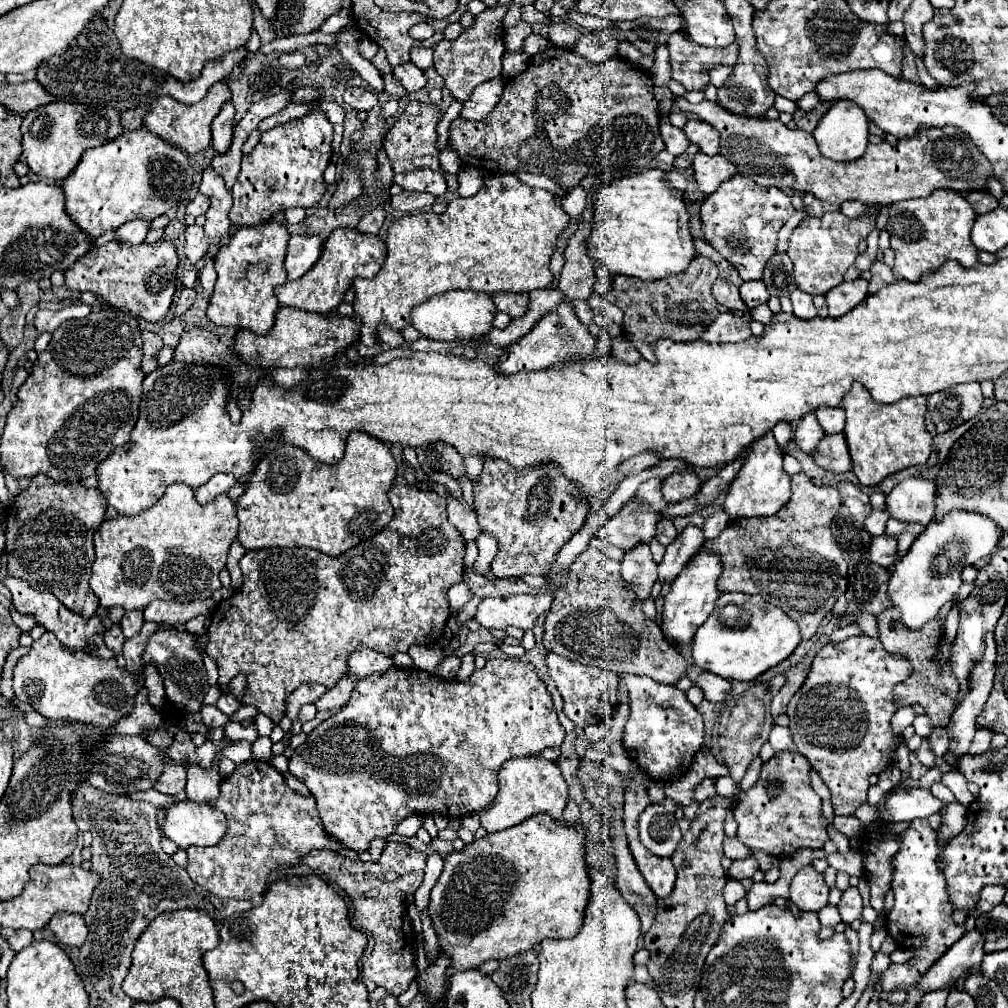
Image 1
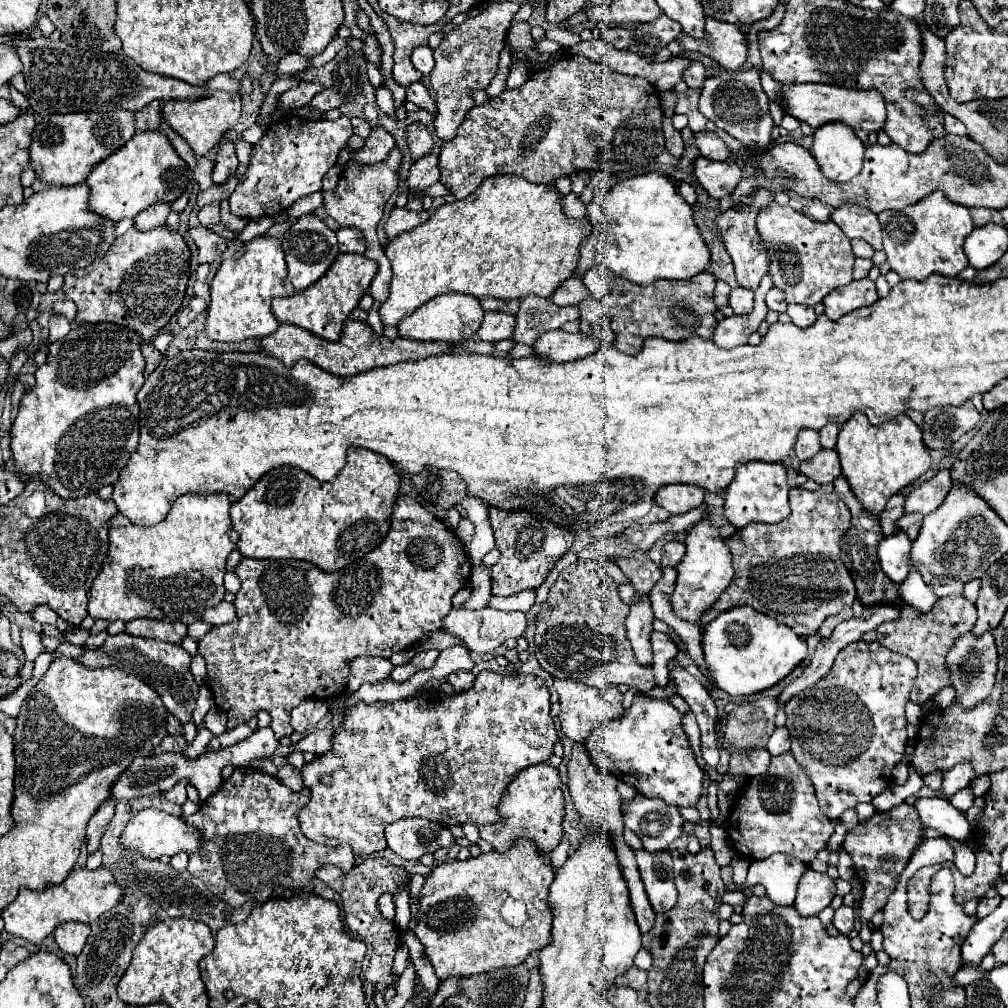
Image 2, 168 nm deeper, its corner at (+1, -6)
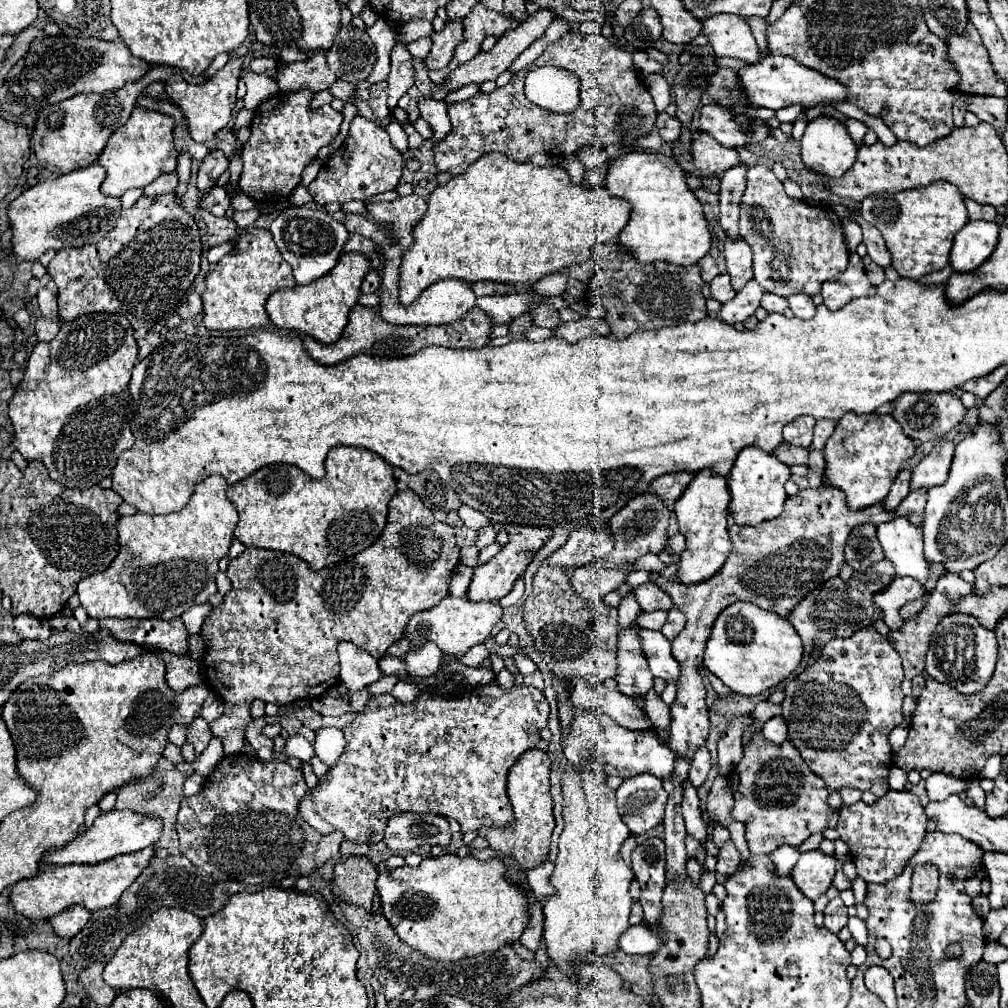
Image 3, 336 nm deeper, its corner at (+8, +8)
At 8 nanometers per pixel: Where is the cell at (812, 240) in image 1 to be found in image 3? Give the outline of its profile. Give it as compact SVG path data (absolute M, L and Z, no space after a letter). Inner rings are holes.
M751 166L745 174L747 186L741 200L741 238L751 246L753 250L753 276L761 284L765 292L777 294L777 296L791 296L797 292L805 292L809 296L819 294L819 288L825 280L837 278L841 272L845 272L849 262L849 250L843 238L841 220L833 212L833 208L825 206L809 206L803 200L795 200L785 194L783 184L775 178L773 170L765 166Z

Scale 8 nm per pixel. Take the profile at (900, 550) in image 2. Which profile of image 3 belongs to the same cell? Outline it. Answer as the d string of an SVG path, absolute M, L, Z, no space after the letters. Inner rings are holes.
M895 518L877 528L877 538L885 550L885 558L895 564L897 576L911 576L925 582L929 564L923 556L923 532L905 518Z

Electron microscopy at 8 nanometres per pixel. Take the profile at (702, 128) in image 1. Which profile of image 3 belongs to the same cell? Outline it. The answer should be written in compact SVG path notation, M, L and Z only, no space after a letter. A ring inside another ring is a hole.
M719 104L703 106L699 112L699 130L709 132L721 146L737 148L737 146L749 146L749 144L761 144L771 130L765 126L761 118L757 118L757 132L753 136L745 136L737 124L733 124L733 112L725 112Z

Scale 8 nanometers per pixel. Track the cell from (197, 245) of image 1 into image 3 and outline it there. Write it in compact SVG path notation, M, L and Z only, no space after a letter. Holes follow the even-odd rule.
M205 210L199 212L199 218L203 224L203 244L209 248L223 244L237 234L239 226L233 222L233 218L227 218L227 216L219 218L219 216L213 216Z

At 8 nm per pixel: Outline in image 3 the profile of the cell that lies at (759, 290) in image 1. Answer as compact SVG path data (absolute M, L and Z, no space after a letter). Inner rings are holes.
M719 274L719 276L715 276L715 278L711 280L709 288L711 288L711 298L717 300L717 302L721 302L721 304L733 300L733 296L735 296L735 292L733 292L733 288L731 288L731 282L729 282L729 274Z

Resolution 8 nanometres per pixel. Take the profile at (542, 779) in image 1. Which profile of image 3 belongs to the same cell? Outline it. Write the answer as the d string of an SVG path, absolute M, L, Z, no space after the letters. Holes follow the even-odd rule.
M533 748L521 754L519 760L509 770L509 778L507 778L507 794L515 810L515 824L501 830L493 830L493 828L479 830L479 836L483 836L489 842L489 848L513 858L521 870L535 868L549 854L549 838L555 828L553 804L549 796L549 764L551 758L543 750Z

